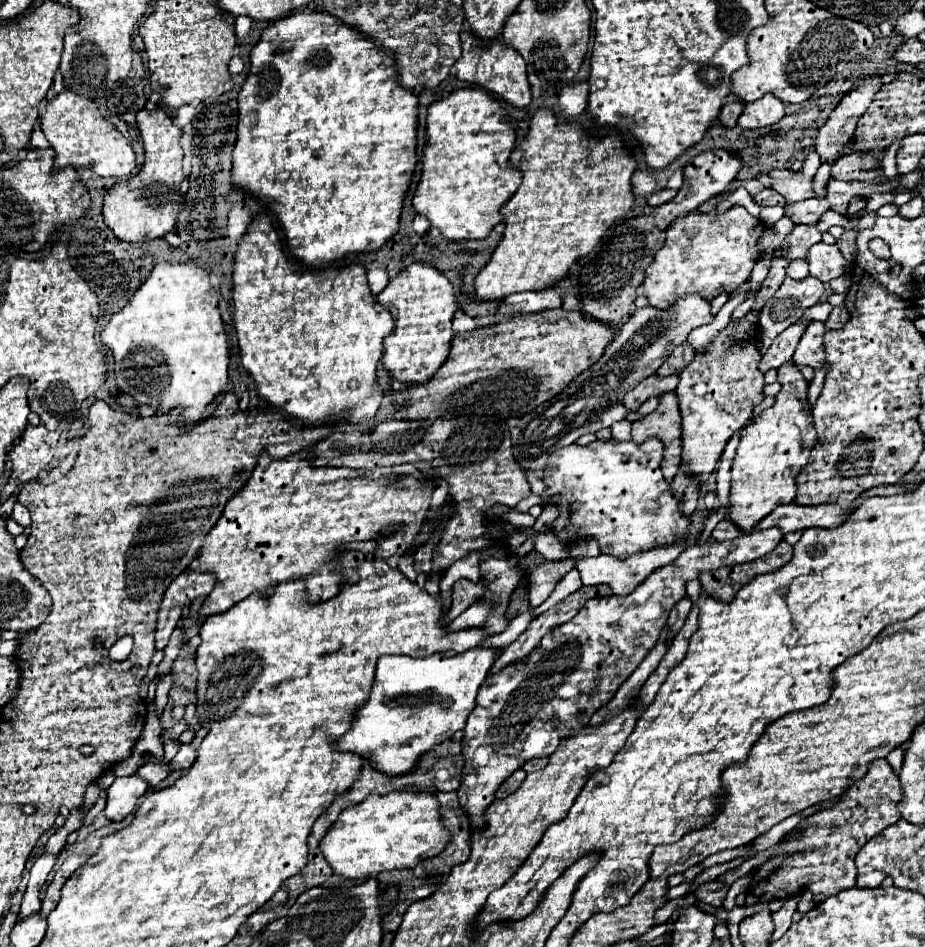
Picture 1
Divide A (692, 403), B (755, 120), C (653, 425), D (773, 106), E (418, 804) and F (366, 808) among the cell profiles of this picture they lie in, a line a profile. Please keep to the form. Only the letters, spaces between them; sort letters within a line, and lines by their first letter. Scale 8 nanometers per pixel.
A
B D
C
E F

